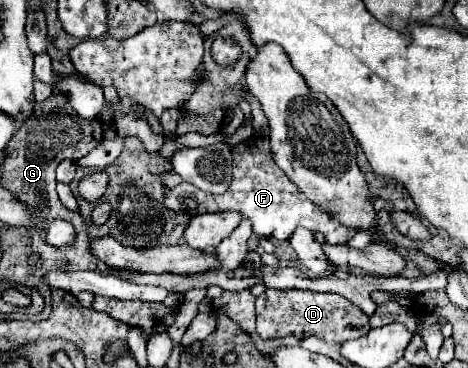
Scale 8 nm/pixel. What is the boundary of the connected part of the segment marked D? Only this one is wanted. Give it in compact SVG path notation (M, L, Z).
M267 289L257 297L257 333L263 339L295 335L297 339L319 337L325 341L343 343L347 339L357 339L371 329L369 317L355 307L349 299L337 293L317 293L303 289Z

